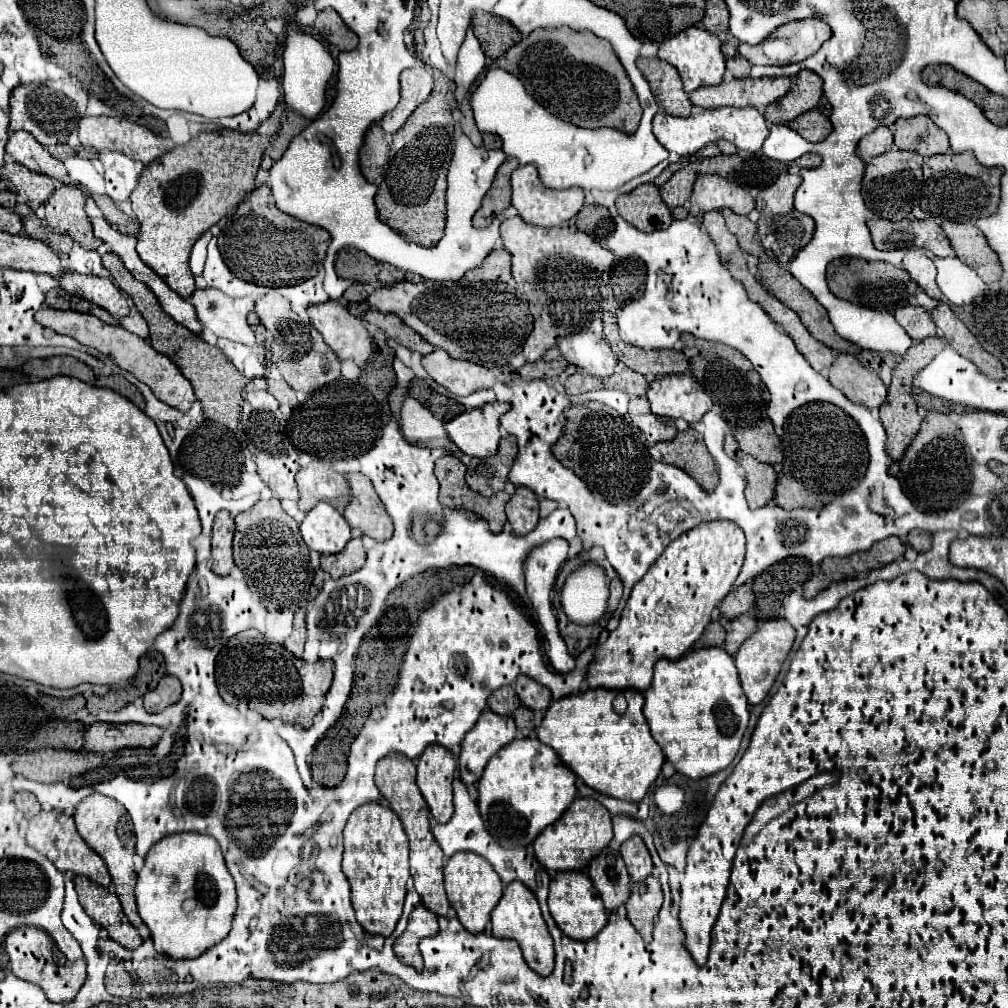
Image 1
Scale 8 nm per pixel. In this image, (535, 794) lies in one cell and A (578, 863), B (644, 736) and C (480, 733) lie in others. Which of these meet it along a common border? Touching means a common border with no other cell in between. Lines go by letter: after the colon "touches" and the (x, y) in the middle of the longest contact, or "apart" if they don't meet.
A: touches (552, 823)
B: touches (556, 755)
C: touches (492, 756)

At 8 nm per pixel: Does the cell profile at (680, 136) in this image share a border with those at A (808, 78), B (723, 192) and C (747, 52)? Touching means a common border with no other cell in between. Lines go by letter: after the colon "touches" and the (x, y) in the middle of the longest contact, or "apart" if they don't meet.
A: touches (765, 120)
B: apart
C: apart

